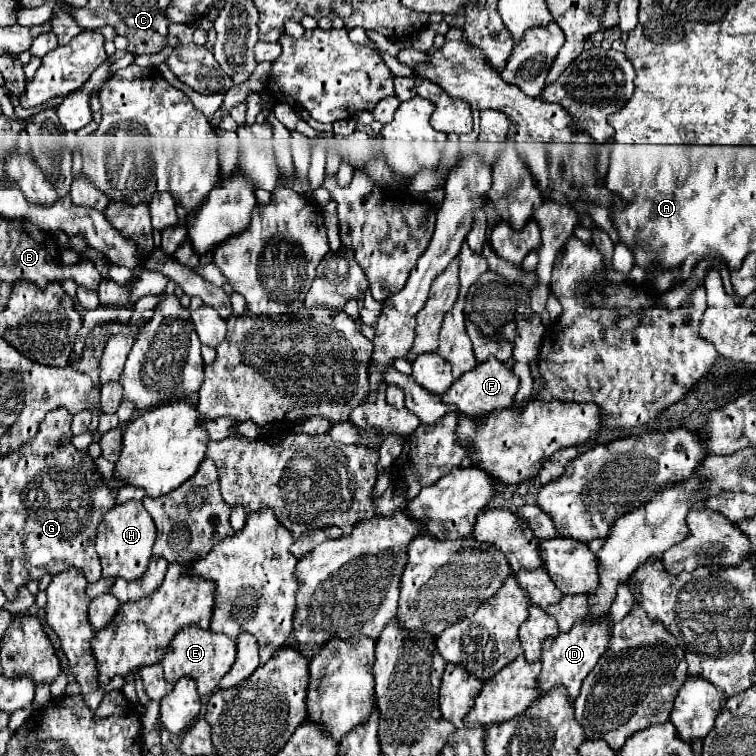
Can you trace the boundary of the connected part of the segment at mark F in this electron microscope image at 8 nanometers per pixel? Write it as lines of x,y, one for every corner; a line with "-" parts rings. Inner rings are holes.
489,357
485,363
479,363
477,367
473,367
471,371
467,371
465,375
461,375
451,387
449,391
445,391
441,395
441,399
447,405
457,405
457,409
467,415
467,417
477,417
477,415
487,415
493,409
501,409
501,407
511,407
513,405
513,395
519,387
517,375
507,369
501,361
497,361
495,357

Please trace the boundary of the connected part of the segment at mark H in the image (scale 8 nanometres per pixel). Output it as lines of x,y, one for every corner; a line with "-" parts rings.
127,501
123,505
115,505
113,509
109,509
103,521
99,523
95,539
95,551
101,559
103,577
123,577
127,581
141,577
151,559
153,537
155,537
153,519
149,517
141,501

